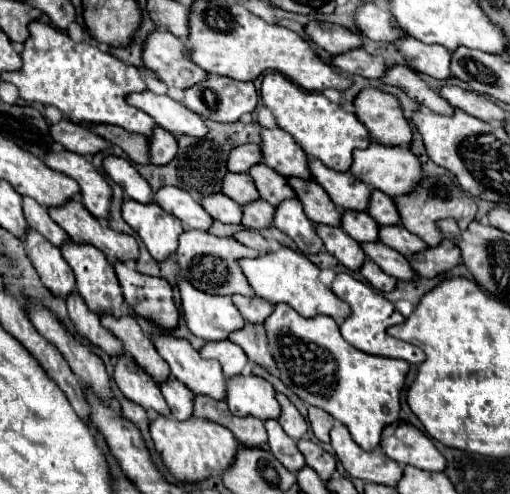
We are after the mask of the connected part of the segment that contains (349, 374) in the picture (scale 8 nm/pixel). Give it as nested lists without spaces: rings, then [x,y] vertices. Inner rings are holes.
[[[276,304],[264,328],[280,380],[296,396],[346,424],[360,448],[374,450],[380,444],[382,428],[400,420],[400,390],[410,364],[364,354],[342,338],[334,318],[322,314],[304,318],[288,304]]]

